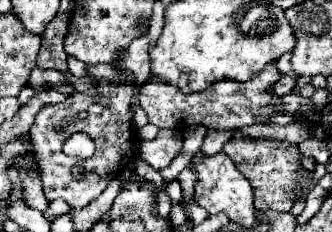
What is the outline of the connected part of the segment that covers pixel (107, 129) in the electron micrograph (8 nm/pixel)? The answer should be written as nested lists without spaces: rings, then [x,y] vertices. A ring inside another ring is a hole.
[[[124,82],[124,92],[108,94],[108,98],[106,98],[106,94],[96,94],[96,98],[94,98],[92,92],[76,92],[76,94],[72,94],[72,98],[66,98],[62,104],[44,106],[44,110],[40,110],[40,114],[36,116],[36,120],[32,124],[30,138],[34,144],[36,158],[38,158],[38,168],[40,168],[40,176],[42,176],[42,184],[44,184],[44,196],[48,198],[48,202],[62,198],[70,204],[72,210],[82,210],[92,200],[96,200],[124,168],[130,168],[134,164],[134,160],[138,158],[136,148],[140,144],[140,136],[138,136],[138,130],[132,124],[132,116],[130,116],[132,86],[134,86],[134,82],[132,84]],[[82,110],[88,112],[88,118],[66,122],[66,118],[72,118]],[[74,132],[84,132],[96,142],[96,152],[92,158],[78,160],[78,158],[70,158],[62,152],[62,142],[66,140],[66,136],[70,136]],[[76,164],[82,166],[80,178],[76,178],[72,174],[72,168]]]

